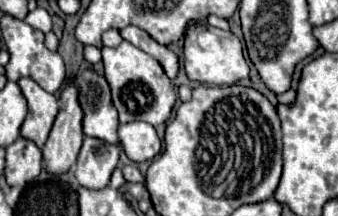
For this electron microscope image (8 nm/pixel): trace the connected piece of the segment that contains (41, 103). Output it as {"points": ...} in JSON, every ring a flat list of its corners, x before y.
{"points":[[30,77,18,79,18,85,28,103,28,115,20,127,20,135,32,141,36,147,42,147,58,115,58,99,52,93,44,91]]}

